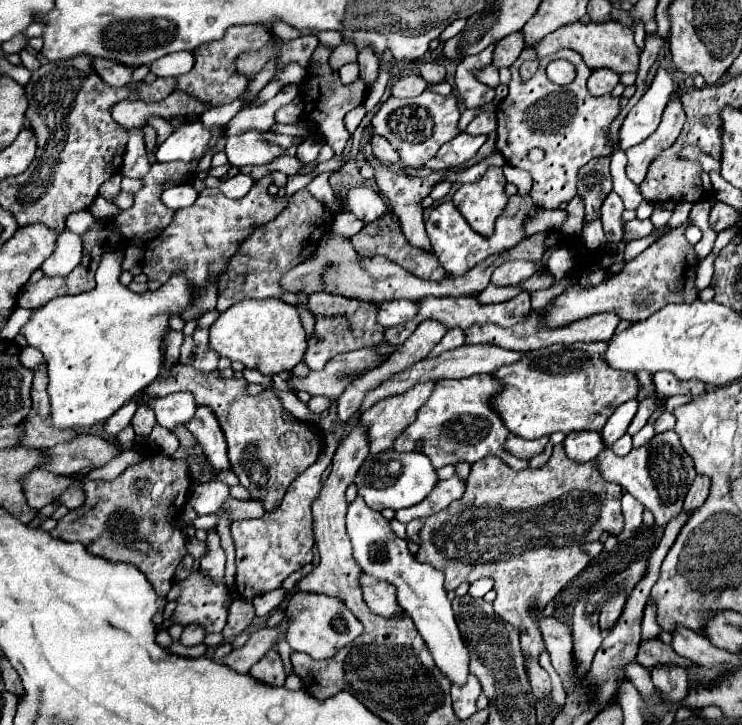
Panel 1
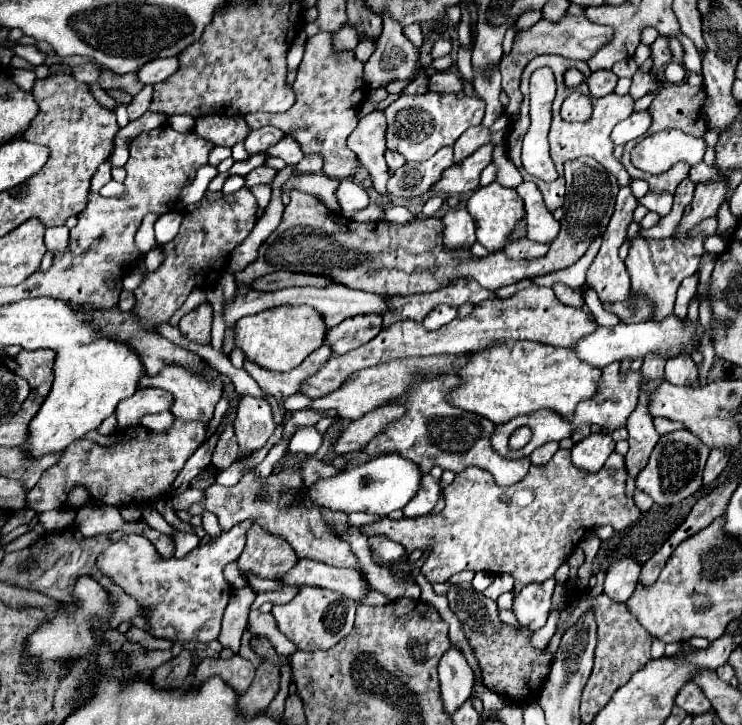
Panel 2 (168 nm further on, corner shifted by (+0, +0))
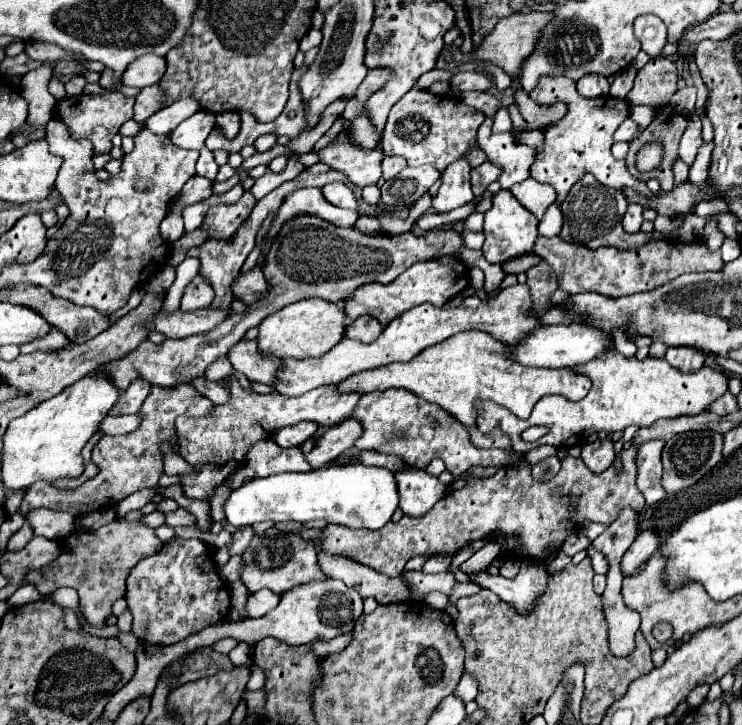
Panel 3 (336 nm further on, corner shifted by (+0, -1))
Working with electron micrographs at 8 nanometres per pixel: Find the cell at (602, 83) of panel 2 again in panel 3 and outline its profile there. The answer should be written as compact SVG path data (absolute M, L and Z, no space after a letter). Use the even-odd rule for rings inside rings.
M587 75L577 81L577 93L581 97L603 97L609 95L609 83L605 77Z

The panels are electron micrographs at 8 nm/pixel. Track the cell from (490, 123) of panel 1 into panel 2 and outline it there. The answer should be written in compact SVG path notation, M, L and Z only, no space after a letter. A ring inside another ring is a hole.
M483 124L479 126L471 126L469 130L465 130L465 134L453 144L453 152L455 152L455 162L461 162L463 158L471 156L479 146L493 142L495 144L501 143L505 134L509 132L508 124L505 128L497 132L489 132L489 128L485 128Z

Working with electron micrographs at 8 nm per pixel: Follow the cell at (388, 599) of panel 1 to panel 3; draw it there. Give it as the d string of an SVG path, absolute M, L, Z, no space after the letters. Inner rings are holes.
M267 529L261 535L255 535L249 543L249 547L243 553L243 569L241 569L241 581L245 583L249 593L255 593L259 589L271 589L273 593L281 595L287 589L309 583L309 581L319 581L327 579L317 563L317 551L315 543L299 537L297 533L291 531L281 531L281 529ZM269 541L279 541L275 547L269 551Z

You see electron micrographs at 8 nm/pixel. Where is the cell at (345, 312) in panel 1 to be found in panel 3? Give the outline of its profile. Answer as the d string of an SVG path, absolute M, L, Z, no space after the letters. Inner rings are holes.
M363 315L363 317L359 317L359 319L355 319L355 321L351 321L347 325L345 335L349 339L357 339L357 341L363 341L363 343L371 343L371 341L375 341L381 335L381 331L383 331L383 325L379 321L375 321L373 317Z

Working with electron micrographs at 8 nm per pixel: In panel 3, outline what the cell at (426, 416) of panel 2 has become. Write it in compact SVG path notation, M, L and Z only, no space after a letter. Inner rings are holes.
M389 389L389 391L373 391L361 395L359 403L355 405L351 419L357 419L363 425L363 435L357 439L355 447L359 451L373 449L379 453L401 455L409 465L425 469L431 459L439 457L445 461L447 471L457 477L465 473L473 465L513 465L519 457L507 455L501 449L477 449L469 441L469 431L451 417L445 409L435 403L427 403L413 393L405 393L403 389Z

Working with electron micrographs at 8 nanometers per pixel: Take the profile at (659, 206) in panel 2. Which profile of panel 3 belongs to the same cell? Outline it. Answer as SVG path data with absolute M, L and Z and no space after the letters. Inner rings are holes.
M541 77L539 85L529 93L531 99L535 99L541 105L549 105L555 101L563 101L569 105L569 113L545 127L545 145L541 151L537 151L537 159L531 165L531 177L549 183L557 191L557 203L563 201L563 197L569 193L569 189L585 175L591 173L597 177L599 183L615 189L623 189L623 185L643 193L645 197L655 197L657 193L651 193L647 185L639 179L635 179L625 161L617 161L611 153L613 145L613 133L619 127L619 123L629 117L629 103L623 99L615 99L611 95L597 97L597 99L583 99L579 97L575 89L575 81L567 77Z

